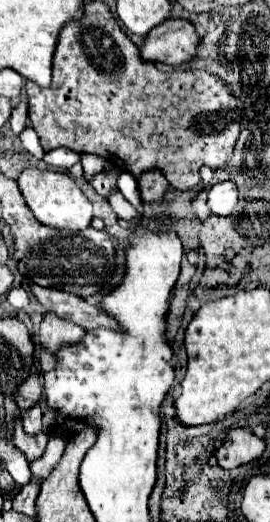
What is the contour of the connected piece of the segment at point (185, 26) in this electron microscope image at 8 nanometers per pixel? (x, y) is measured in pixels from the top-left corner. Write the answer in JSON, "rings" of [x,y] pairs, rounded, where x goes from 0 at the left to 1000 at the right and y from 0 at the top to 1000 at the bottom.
{"rings":[[[670,34],[589,46],[559,65],[544,65],[522,92],[522,107],[552,119],[604,119],[626,126],[670,126],[707,119],[730,107],[744,73],[722,61],[722,50]]]}

